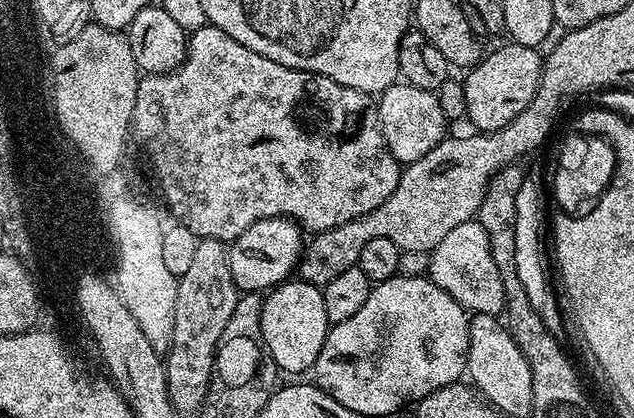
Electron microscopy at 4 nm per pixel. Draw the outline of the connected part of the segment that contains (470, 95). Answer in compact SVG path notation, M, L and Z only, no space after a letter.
M507 43L492 54L481 56L478 64L467 70L463 78L467 117L474 127L486 133L509 125L518 114L526 111L526 103L534 99L540 76L544 70L544 57L540 49Z

